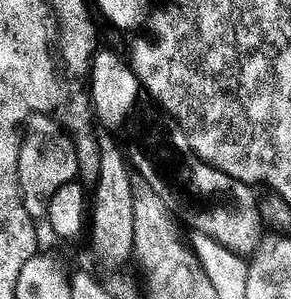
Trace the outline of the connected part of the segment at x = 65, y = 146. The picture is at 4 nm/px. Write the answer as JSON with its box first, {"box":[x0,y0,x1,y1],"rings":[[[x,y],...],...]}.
{"box":[19,124,80,226],"rings":[[[43,124],[32,131],[30,140],[22,149],[19,178],[21,205],[27,218],[36,226],[46,225],[49,202],[53,202],[57,190],[80,179],[75,143],[66,127],[54,128],[51,124]]]}

